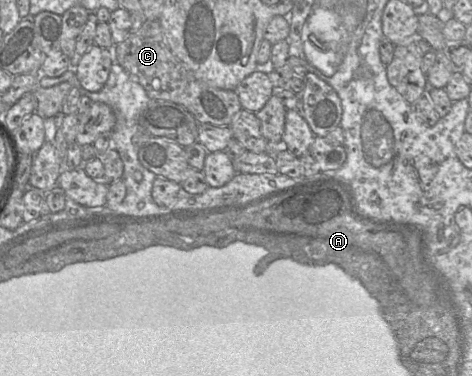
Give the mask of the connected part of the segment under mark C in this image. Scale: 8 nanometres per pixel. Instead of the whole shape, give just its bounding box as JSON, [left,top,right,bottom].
[113,19,242,127]

